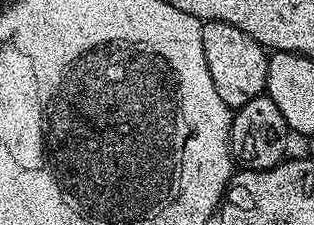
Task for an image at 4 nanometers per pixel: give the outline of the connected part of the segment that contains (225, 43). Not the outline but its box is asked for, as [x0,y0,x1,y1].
[201,22,268,111]

